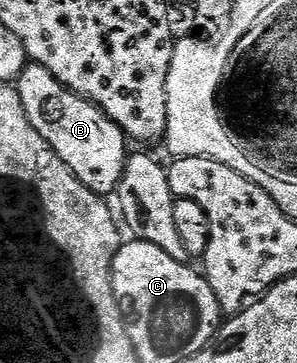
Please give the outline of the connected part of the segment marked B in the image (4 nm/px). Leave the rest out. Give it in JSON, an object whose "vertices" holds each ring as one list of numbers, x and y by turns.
{"vertices":[[29,63,25,71,21,71,17,88,21,95,21,103,25,107,25,115,29,115,29,123,41,134,41,139,57,151,57,159,89,187,89,191,100,195,114,194,118,190,129,156,129,138,126,133,101,111,92,101,86,101,81,95,69,91,45,67]]}

